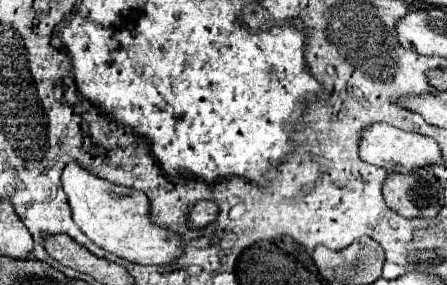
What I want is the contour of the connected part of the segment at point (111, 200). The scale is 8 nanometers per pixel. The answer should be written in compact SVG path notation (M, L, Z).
M77 161L65 165L63 189L69 197L75 223L99 247L139 265L165 265L183 255L181 235L157 225L151 219L149 199L143 193L135 191L133 195L117 195L113 191L113 183L89 173Z

